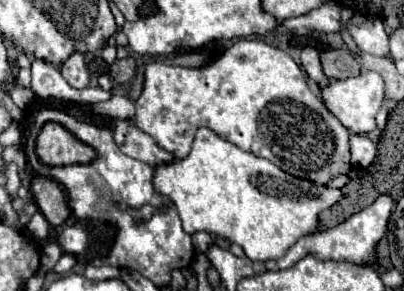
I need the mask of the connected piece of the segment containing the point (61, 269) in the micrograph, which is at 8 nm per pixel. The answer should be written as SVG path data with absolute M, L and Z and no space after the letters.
M62 253L62 257L58 259L58 263L54 265L52 273L58 273L58 275L64 275L64 273L70 273L74 265L76 265L76 257L74 257L74 255L70 255L70 253Z

